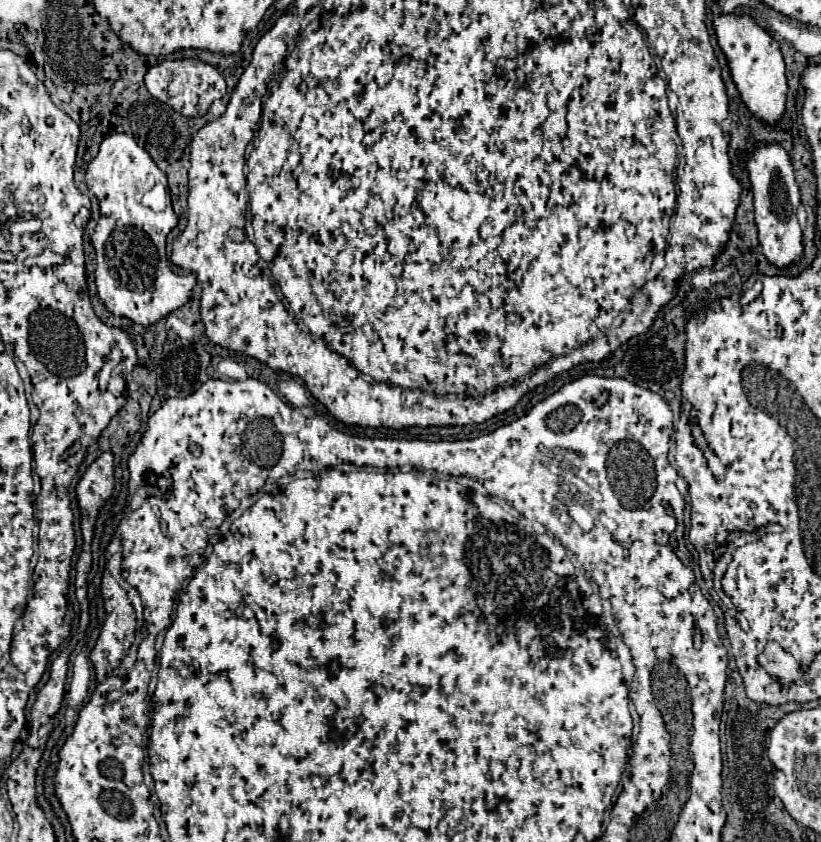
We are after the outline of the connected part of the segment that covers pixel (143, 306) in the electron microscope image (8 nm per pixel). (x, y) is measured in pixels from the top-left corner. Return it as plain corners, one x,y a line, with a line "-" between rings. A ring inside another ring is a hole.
127,134
107,136
85,172
85,184
101,206
101,218
91,236
97,254
97,296
111,314
125,316
141,326
151,326
181,308
191,298
195,286
195,276
175,274
167,264
165,238
177,226
171,204
167,204
163,212
141,204
143,194
157,182
167,184
165,172
161,172
145,148

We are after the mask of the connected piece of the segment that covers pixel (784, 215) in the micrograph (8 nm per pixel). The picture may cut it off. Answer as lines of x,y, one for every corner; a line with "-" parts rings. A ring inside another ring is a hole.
759,144
755,152
747,154
747,158
741,162
741,168
749,172
753,184
755,224
759,230
761,252
777,268
787,268
789,264
799,262
803,258
803,232
795,212
801,200
787,152
779,144

